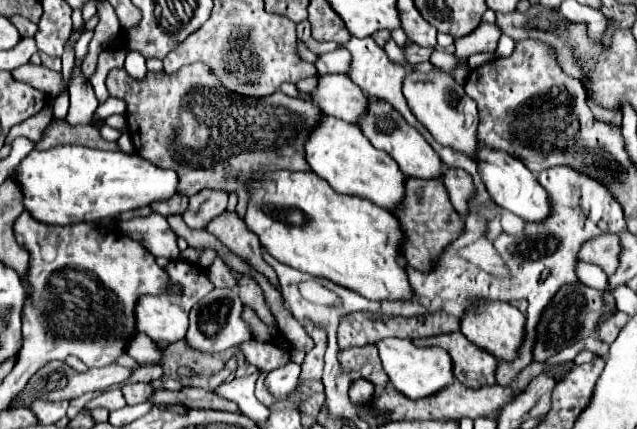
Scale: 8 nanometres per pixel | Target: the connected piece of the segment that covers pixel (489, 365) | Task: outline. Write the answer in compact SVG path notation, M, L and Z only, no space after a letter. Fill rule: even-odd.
M460 332L438 334L430 338L416 338L414 344L444 348L452 358L454 378L468 388L496 384L494 382L494 370L496 370L494 354L490 354L484 348L478 348L470 340L466 340Z

